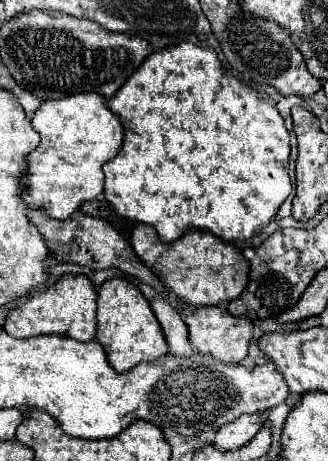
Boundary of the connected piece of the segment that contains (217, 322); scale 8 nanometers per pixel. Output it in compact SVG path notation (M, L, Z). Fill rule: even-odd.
M201 306L185 318L185 324L189 330L189 342L195 352L209 354L223 364L239 364L247 356L247 344L253 334L251 322L247 318L235 318L219 306Z

